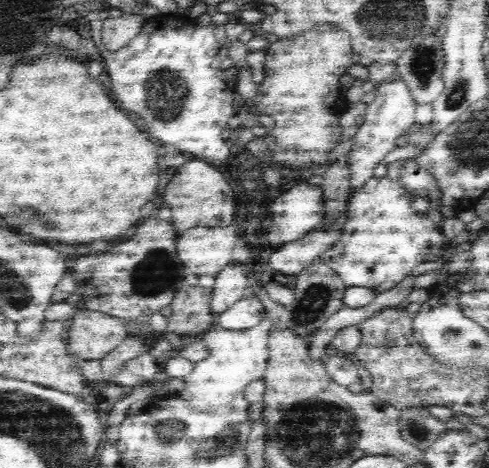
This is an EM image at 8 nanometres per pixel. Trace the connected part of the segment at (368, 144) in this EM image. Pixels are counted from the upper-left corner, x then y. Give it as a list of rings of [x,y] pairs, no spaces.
[[[394,78],[384,81],[376,86],[374,92],[376,97],[367,105],[364,122],[351,139],[352,147],[346,153],[351,189],[362,187],[373,176],[373,169],[386,157],[386,153],[398,144],[396,139],[400,135],[407,135],[416,126],[414,117],[418,104],[412,98],[412,92],[404,80]]]

